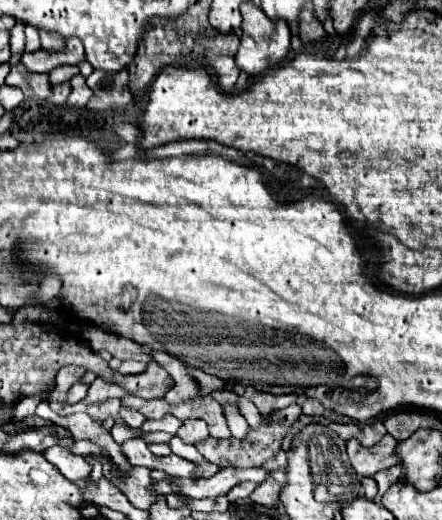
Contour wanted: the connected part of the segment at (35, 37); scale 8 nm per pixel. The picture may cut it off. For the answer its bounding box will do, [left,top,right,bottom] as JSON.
[25,25,41,52]

